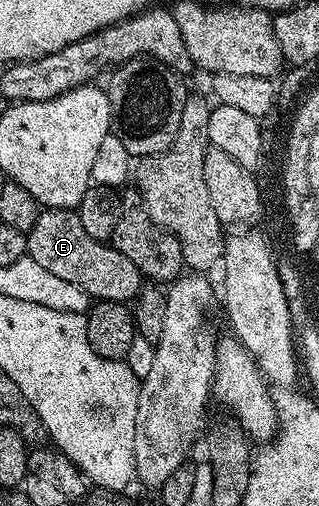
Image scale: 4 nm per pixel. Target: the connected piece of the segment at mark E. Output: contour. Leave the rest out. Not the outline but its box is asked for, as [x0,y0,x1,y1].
[26,207,145,303]

